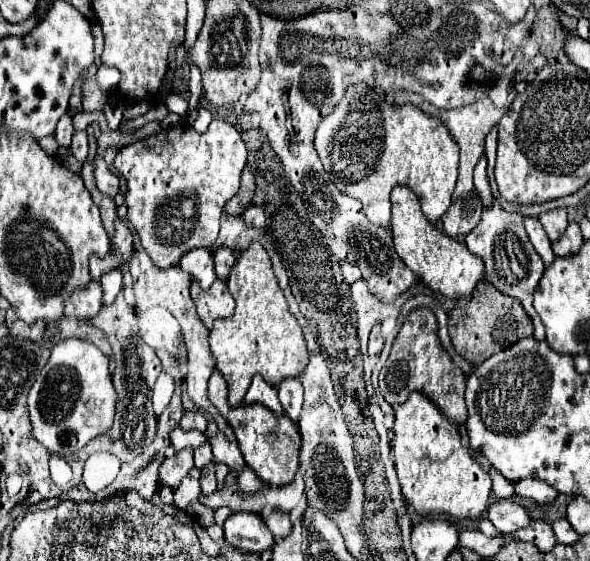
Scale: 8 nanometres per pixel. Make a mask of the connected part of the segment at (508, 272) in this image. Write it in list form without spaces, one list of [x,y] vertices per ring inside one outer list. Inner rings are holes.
[[[480,157],[480,161],[476,163],[474,187],[482,199],[484,211],[482,211],[482,221],[466,235],[466,245],[468,245],[470,253],[482,257],[484,267],[486,267],[486,281],[490,281],[504,295],[510,295],[522,303],[524,311],[530,315],[530,319],[534,323],[534,337],[538,341],[544,341],[546,339],[544,325],[532,307],[532,295],[534,295],[534,289],[538,287],[538,281],[542,279],[544,263],[538,257],[538,253],[534,251],[534,247],[530,245],[530,239],[526,237],[522,217],[516,213],[506,213],[492,197],[490,187],[488,187],[488,177],[486,177],[486,157]]]

